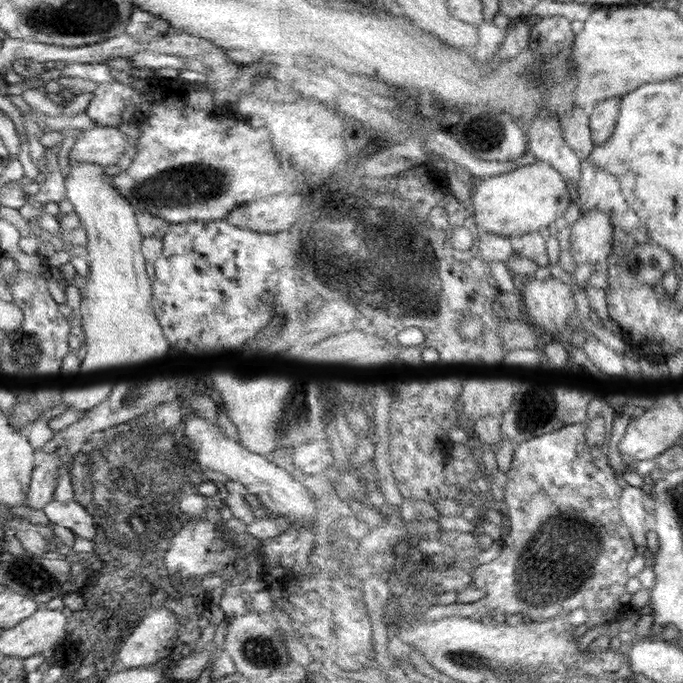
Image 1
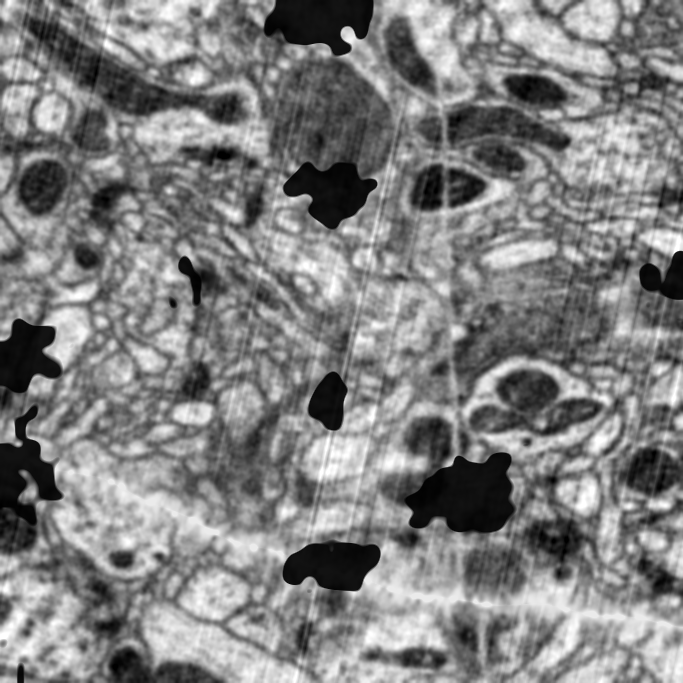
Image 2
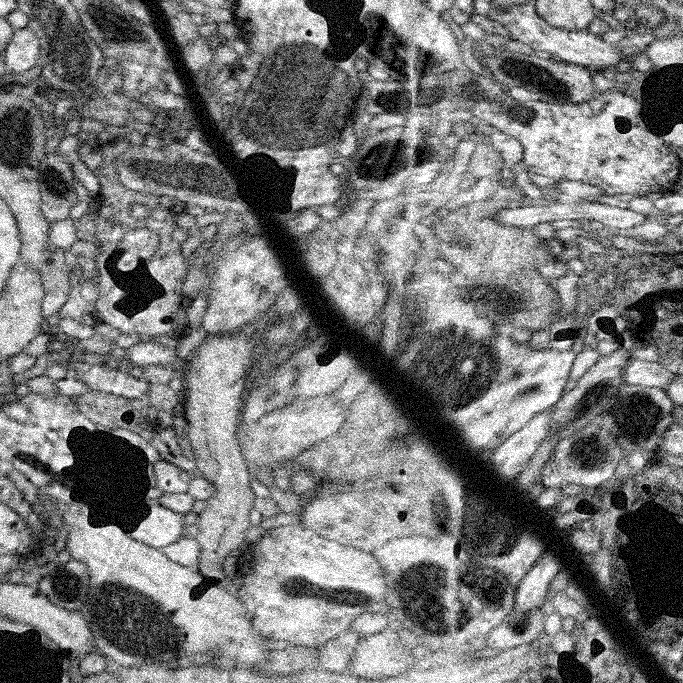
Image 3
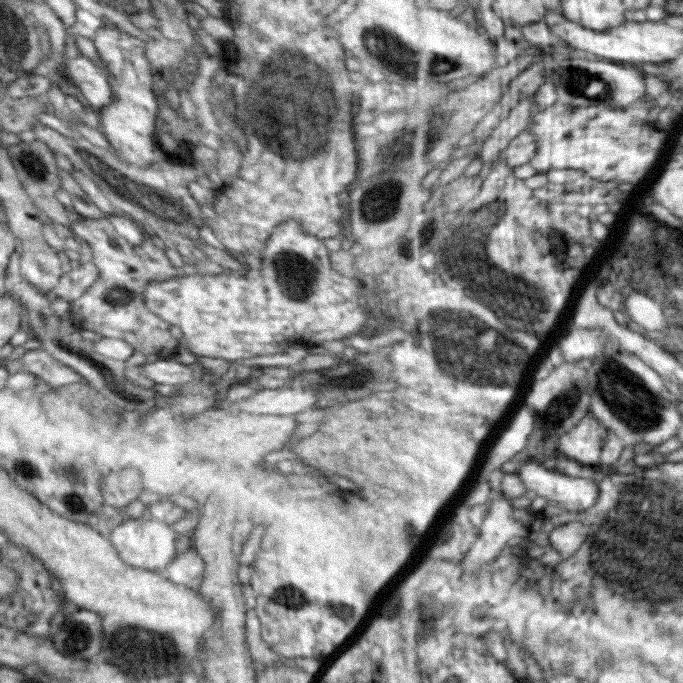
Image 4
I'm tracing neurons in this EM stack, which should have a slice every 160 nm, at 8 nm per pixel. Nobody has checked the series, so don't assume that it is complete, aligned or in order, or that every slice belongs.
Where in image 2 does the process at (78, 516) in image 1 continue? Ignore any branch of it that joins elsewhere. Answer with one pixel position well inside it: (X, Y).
(673, 244)

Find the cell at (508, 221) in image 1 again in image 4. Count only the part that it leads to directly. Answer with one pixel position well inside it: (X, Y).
(144, 544)

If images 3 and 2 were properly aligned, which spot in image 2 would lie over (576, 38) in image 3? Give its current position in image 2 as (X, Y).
(606, 58)

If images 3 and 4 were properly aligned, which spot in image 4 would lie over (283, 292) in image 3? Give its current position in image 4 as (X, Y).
(261, 344)

